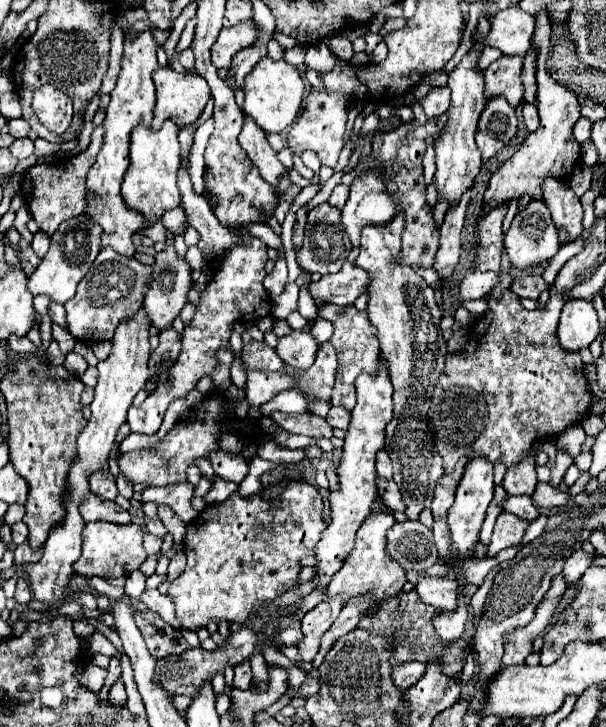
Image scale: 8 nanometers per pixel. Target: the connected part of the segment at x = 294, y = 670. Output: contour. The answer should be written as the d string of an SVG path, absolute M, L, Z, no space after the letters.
M292 667L286 669L289 675L289 687L294 692L301 692L301 685L305 679L306 673L298 667Z

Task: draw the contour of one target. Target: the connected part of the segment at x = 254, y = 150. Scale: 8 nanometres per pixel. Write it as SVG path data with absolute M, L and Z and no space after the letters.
M244 116L244 126L242 126L242 134L238 136L238 142L242 150L248 154L248 158L258 166L260 176L268 184L276 184L276 176L284 172L284 166L276 158L272 146L268 144L264 130L250 116Z

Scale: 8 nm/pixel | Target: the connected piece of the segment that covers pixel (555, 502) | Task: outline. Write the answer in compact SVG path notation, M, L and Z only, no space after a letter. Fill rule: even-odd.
M540 482L537 484L531 498L538 507L548 509L564 507L569 500L568 494L553 488L549 483Z

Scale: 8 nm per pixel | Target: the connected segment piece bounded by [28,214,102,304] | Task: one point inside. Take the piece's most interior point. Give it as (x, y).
(76, 243)

